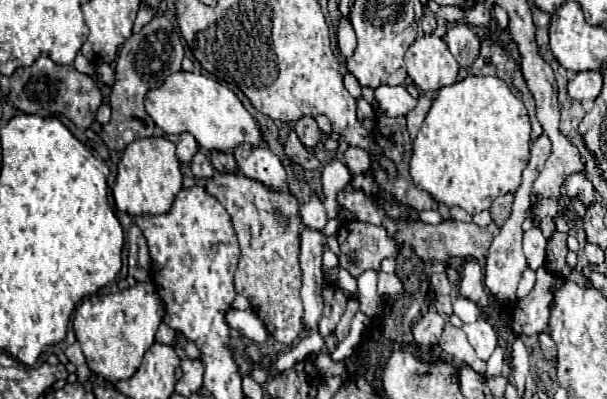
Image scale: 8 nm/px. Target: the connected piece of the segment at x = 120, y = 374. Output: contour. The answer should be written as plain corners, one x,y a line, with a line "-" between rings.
136,283
130,289
110,293
110,295
90,295
86,297
73,315
73,330
76,339
86,355
86,365
90,371
108,381
118,383
130,379
146,349
154,343
158,325
164,319
164,305
154,283

